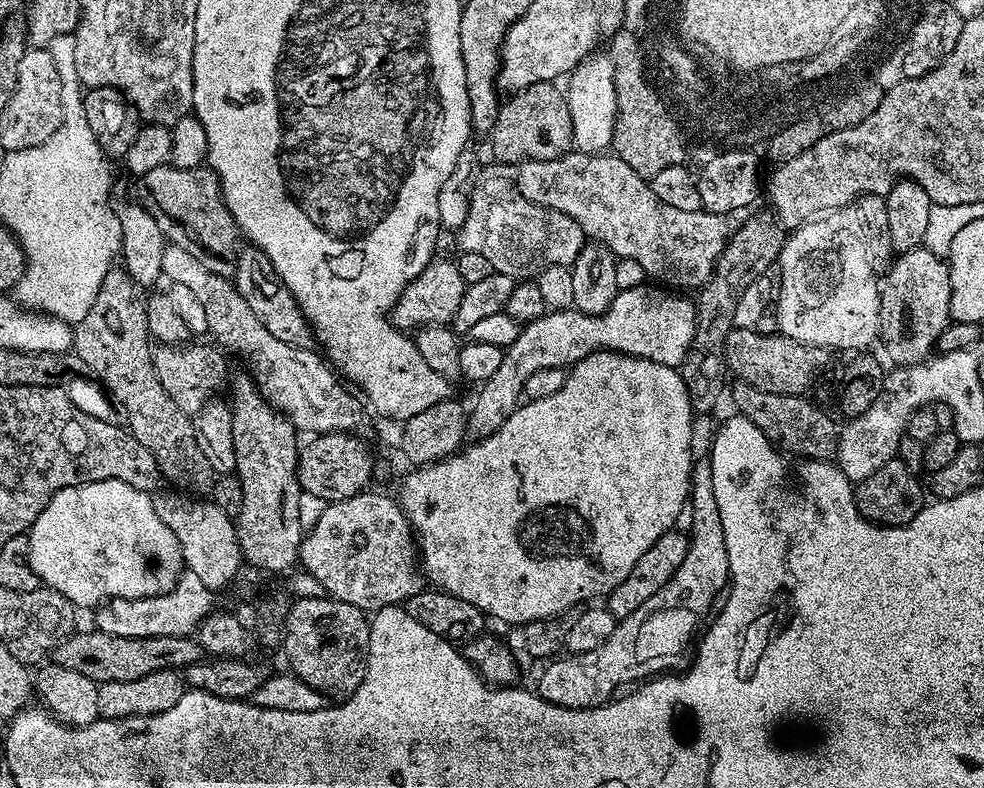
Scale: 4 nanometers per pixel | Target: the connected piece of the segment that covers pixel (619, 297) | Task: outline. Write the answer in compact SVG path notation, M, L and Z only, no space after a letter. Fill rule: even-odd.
M645 282L630 290L617 291L612 304L597 316L575 310L549 310L542 318L523 325L518 338L504 349L502 366L498 366L486 383L479 385L477 392L480 393L472 408L470 404L466 416L467 439L472 442L484 440L498 431L502 422L516 412L534 370L567 369L601 350L646 358L679 369L690 350L690 342L694 342L696 329L696 305L684 296L687 295Z

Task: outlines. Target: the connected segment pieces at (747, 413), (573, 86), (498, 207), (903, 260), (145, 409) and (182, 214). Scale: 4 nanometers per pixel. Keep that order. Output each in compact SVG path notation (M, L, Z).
M743 382L733 383L732 396L736 399L735 411L739 415L750 418L750 422L754 422L754 426L758 426L758 430L762 430L762 434L766 434L766 438L772 441L781 452L800 456L796 458L807 458L810 460L826 460L831 461L836 455L836 444L838 437L838 424L823 412L816 405L811 404L808 398L804 396L783 396L782 394L770 394L766 390L758 390L754 386Z
M593 54L567 77L566 95L572 119L572 143L579 151L599 153L612 143L616 129L614 66L607 54Z
M499 162L485 163L478 174L478 182L474 182L470 193L470 214L466 214L466 222L458 230L460 236L460 252L482 254L486 262L490 262L493 272L501 272L513 278L532 278L544 268L555 264L571 266L578 258L586 243L586 233L566 214L553 208L543 208L541 204L530 202L520 193L515 179L507 176L505 165Z
M926 247L911 249L909 252L899 253L893 259L882 280L880 290L880 334L879 343L884 343L884 352L893 361L893 365L920 364L933 355L936 339L950 323L950 270L941 257L930 254Z
M116 266L108 271L98 290L98 298L94 298L94 306L90 306L90 314L86 314L86 318L82 318L82 322L75 325L74 353L76 352L77 358L89 368L87 371L103 385L109 397L122 409L128 431L134 438L138 438L138 442L142 442L142 446L146 446L146 450L150 450L150 454L154 454L160 467L161 477L167 483L169 480L172 483L169 485L173 489L184 494L211 493L212 485L218 479L218 473L210 466L210 462L202 454L202 450L198 450L193 417L187 412L178 410L178 406L174 406L170 394L166 394L166 390L162 390L162 382L158 382L152 365L154 348L150 343L146 326L145 301L142 296L140 300L139 294L141 295L137 285L129 280L128 273L124 271L123 267Z
M169 162L154 166L154 170L150 170L150 174L146 174L142 180L148 184L148 193L142 197L143 206L159 220L167 243L182 246L186 254L194 254L194 258L198 258L206 270L231 277L236 270L236 255L242 247L242 233L224 204L220 177L211 167L175 168Z

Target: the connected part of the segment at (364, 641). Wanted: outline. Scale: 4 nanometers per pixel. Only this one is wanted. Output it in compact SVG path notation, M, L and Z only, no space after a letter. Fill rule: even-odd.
M327 594L293 599L285 619L282 645L282 653L292 667L291 675L302 678L302 682L333 701L348 699L362 686L362 678L366 678L368 647L372 641L369 623L369 617L358 606L333 600Z

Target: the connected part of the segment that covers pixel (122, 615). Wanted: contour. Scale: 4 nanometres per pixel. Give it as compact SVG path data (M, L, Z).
M183 571L176 585L160 596L138 598L137 600L109 600L95 609L95 627L106 634L122 638L158 638L159 636L192 636L200 622L213 611L213 589L198 578L198 574Z

